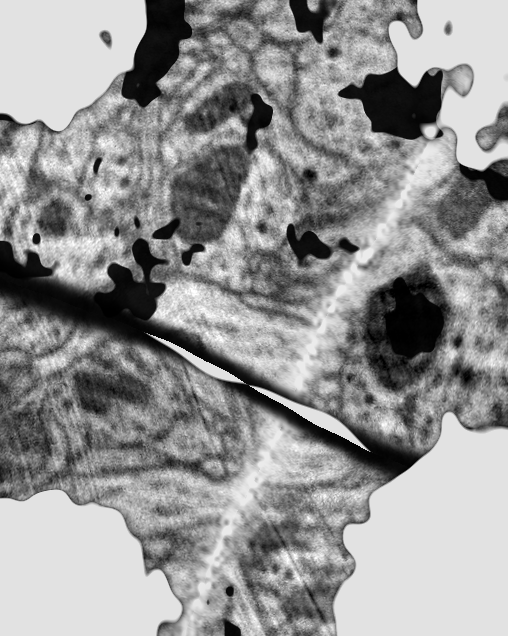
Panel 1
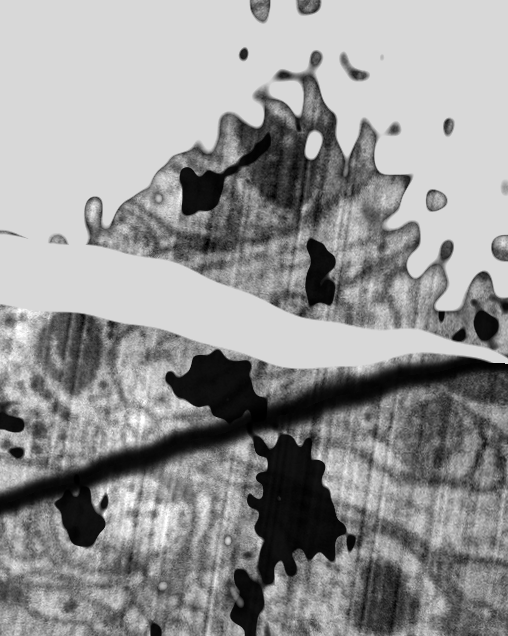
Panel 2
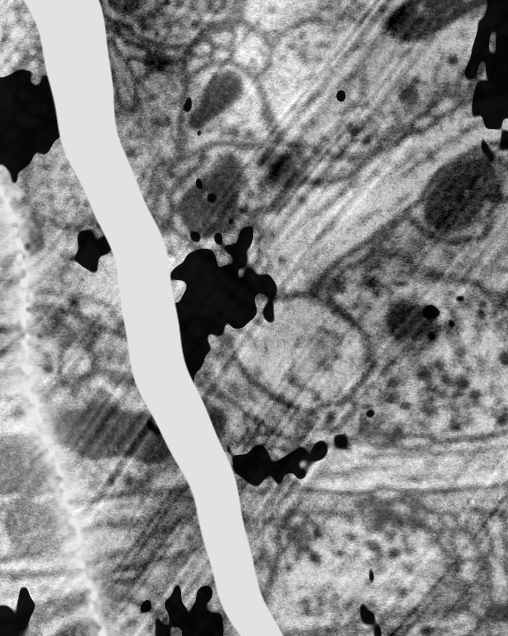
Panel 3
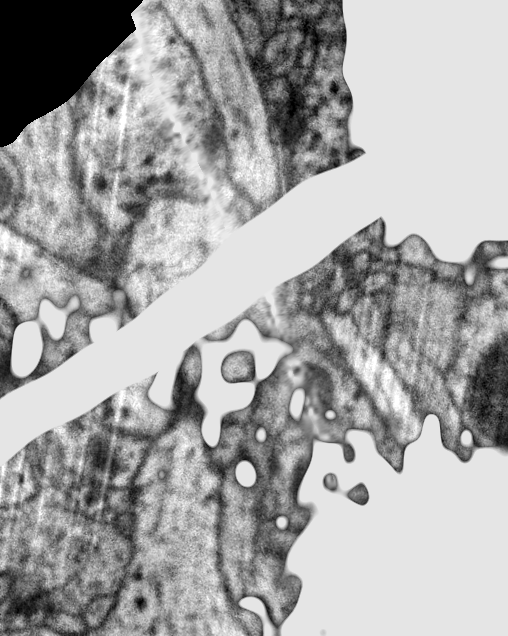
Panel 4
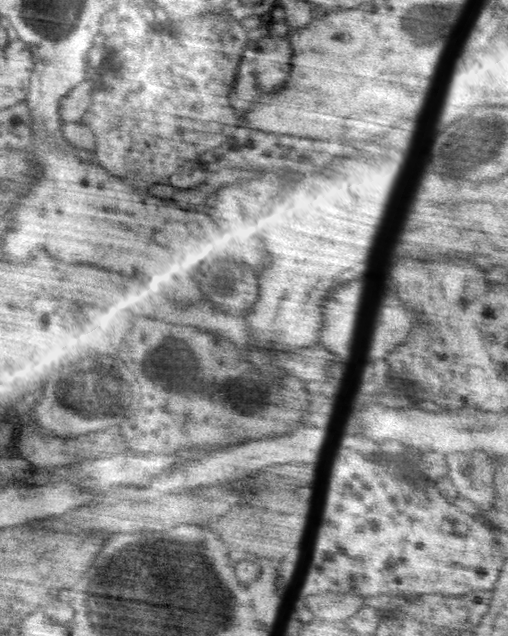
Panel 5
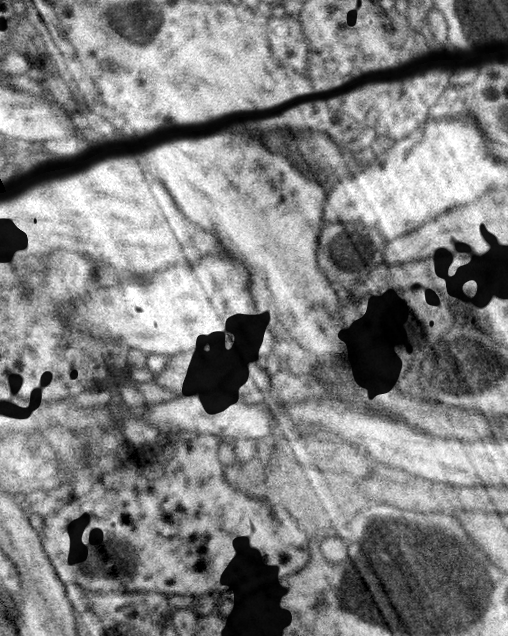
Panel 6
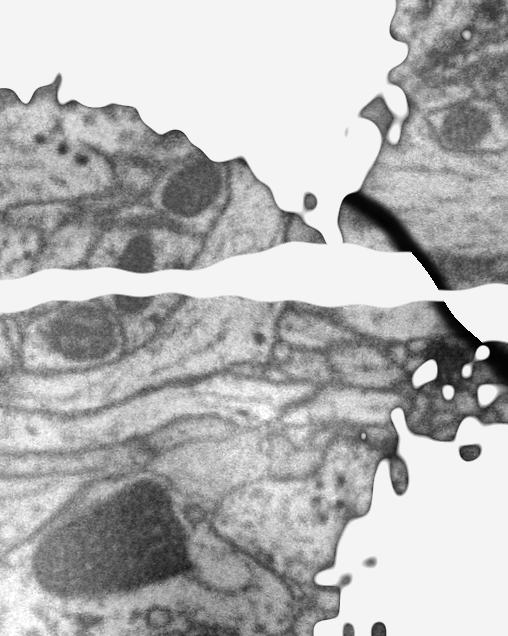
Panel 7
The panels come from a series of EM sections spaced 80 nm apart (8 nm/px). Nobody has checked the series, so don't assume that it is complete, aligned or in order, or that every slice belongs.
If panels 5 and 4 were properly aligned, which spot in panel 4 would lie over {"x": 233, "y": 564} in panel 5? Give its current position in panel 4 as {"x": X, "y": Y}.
{"x": 467, "y": 333}

